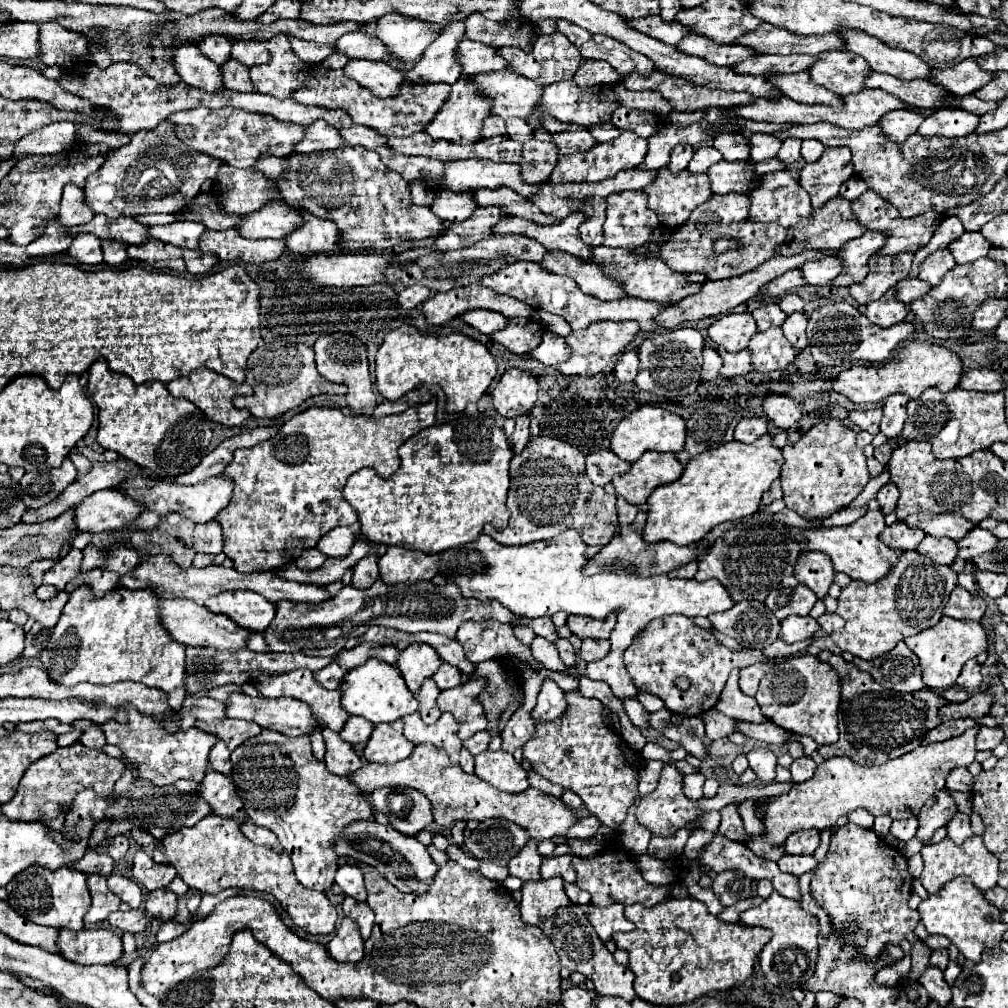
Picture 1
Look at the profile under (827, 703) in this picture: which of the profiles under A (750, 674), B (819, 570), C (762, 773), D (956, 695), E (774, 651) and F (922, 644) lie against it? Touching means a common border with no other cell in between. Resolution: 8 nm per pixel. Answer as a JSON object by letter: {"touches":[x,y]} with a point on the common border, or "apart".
{"A":{"touches":[760,680]},"B":"apart","C":"apart","D":"apart","E":{"touches":[789,656]},"F":"apart"}

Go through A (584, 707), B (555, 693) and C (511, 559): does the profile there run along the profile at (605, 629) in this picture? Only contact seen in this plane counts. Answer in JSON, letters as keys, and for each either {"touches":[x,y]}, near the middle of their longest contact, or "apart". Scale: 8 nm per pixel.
{"A":"apart","B":"apart","C":{"touches":[598,619]}}

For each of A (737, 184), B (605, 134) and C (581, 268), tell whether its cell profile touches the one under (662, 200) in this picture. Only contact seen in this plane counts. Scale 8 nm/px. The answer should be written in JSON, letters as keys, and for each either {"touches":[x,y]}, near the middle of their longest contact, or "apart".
{"A":{"touches":[710,183]},"B":"apart","C":"apart"}

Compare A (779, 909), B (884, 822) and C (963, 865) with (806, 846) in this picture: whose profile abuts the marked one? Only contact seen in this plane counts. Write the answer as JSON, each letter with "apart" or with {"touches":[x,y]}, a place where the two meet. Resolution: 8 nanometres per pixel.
{"A":"apart","B":"apart","C":"apart"}

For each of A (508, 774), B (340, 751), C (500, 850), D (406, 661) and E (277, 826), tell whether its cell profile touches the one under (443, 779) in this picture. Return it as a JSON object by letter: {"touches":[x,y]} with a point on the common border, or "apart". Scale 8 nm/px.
{"A":{"touches":[497,787]},"B":{"touches":[356,769]},"C":{"touches":[509,821]},"D":"apart","E":{"touches":[356,787]}}

